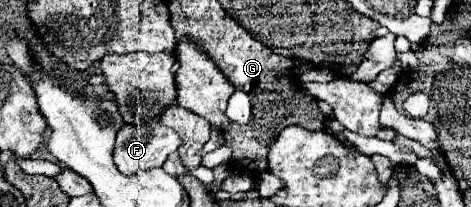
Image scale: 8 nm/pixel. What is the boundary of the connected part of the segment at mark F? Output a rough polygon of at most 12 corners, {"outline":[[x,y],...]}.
{"outline":[[157,121],[123,125],[113,161],[123,175],[161,167],[179,135]]}

